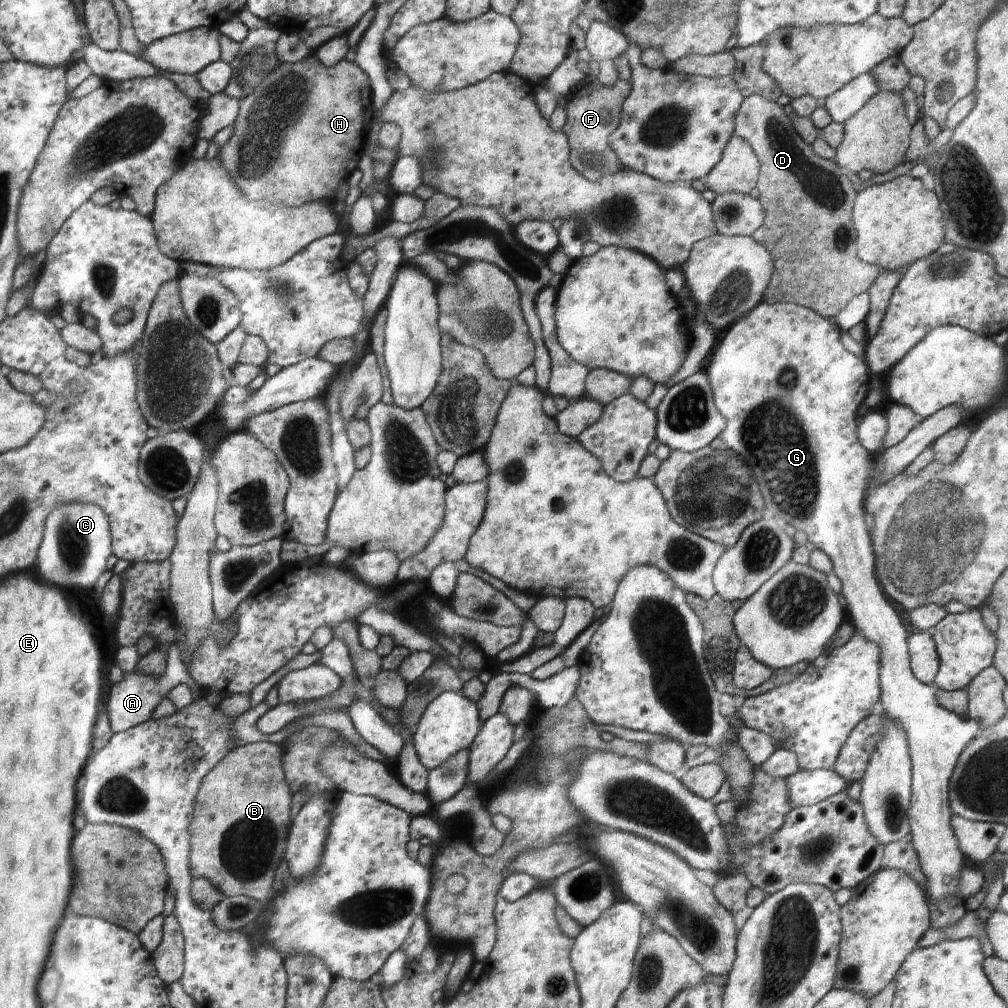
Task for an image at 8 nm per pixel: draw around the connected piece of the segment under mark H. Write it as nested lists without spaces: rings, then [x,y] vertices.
[[[314,55],[294,64],[281,62],[264,82],[240,100],[240,116],[234,124],[236,132],[219,150],[219,155],[246,200],[270,200],[286,208],[298,208],[306,202],[326,202],[334,198],[336,186],[362,158],[374,115],[371,77],[352,57],[340,60],[330,68],[320,64]]]

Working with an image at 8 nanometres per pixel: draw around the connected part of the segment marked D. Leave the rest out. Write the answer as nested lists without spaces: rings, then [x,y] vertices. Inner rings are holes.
[[[751,94],[750,96],[743,97],[743,102],[740,104],[739,110],[736,112],[735,117],[735,136],[743,137],[744,140],[748,141],[748,144],[752,145],[755,149],[756,156],[759,157],[760,161],[760,175],[759,182],[756,184],[758,192],[760,192],[759,198],[757,198],[764,207],[766,212],[766,218],[764,224],[754,231],[752,238],[755,241],[759,241],[764,248],[771,252],[774,257],[774,274],[771,276],[771,284],[766,290],[766,300],[768,304],[774,303],[794,303],[802,305],[806,308],[810,308],[825,319],[834,319],[836,315],[848,306],[855,296],[862,293],[867,293],[872,286],[875,284],[875,280],[884,271],[881,266],[865,262],[858,253],[858,233],[855,230],[854,224],[854,206],[855,200],[858,198],[858,194],[854,191],[848,176],[844,172],[844,169],[837,165],[835,161],[826,160],[819,154],[814,152],[812,145],[806,144],[804,139],[794,130],[792,126],[792,120],[788,118],[788,115],[784,112],[784,106],[779,105],[777,101],[769,101],[767,98],[760,96],[759,94]]]

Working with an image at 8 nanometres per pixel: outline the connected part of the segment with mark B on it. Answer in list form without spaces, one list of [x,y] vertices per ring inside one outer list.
[[[258,741],[230,752],[204,778],[192,818],[192,874],[210,878],[225,898],[244,895],[260,901],[263,910],[272,904],[272,882],[282,862],[290,826],[290,788],[282,770],[280,745]]]

